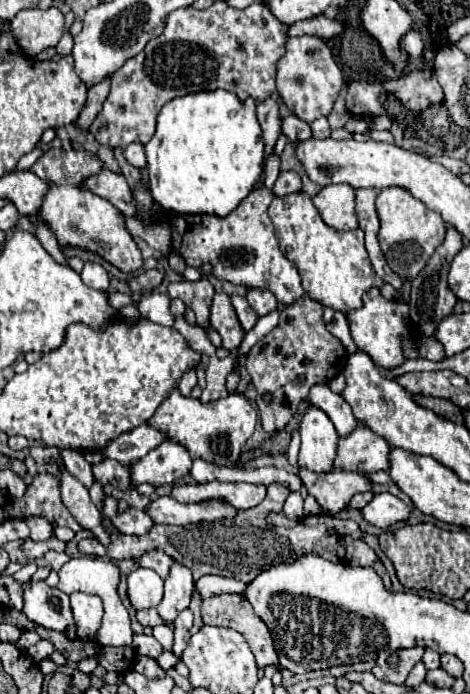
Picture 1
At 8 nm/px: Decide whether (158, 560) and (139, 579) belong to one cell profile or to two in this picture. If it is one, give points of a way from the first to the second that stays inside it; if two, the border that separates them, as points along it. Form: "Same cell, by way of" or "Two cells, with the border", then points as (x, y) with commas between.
Two cells, with the border (139, 567), (151, 568), (152, 570), (156, 571), (156, 574), (158, 574), (160, 578), (164, 579)

